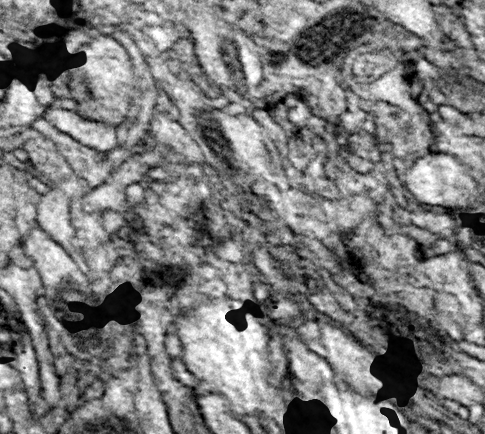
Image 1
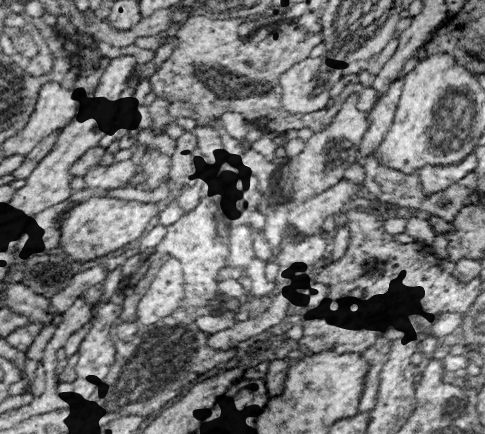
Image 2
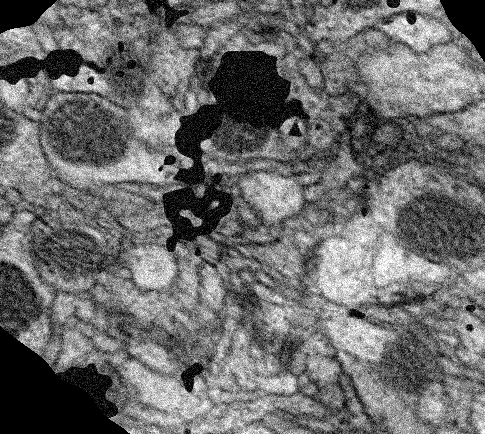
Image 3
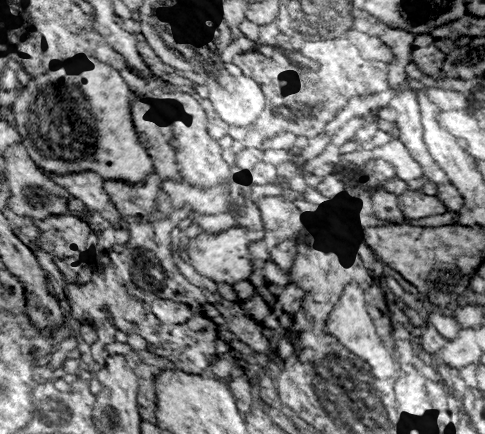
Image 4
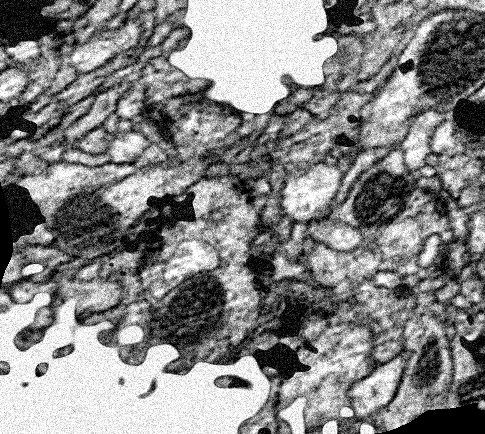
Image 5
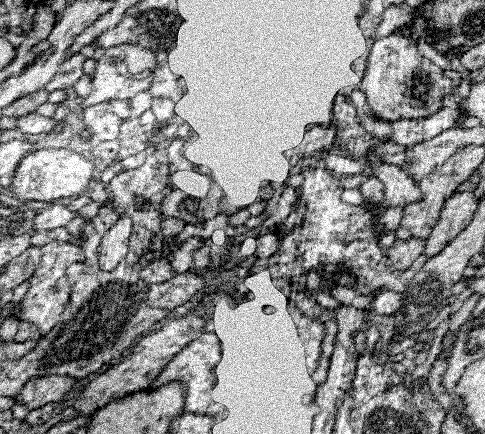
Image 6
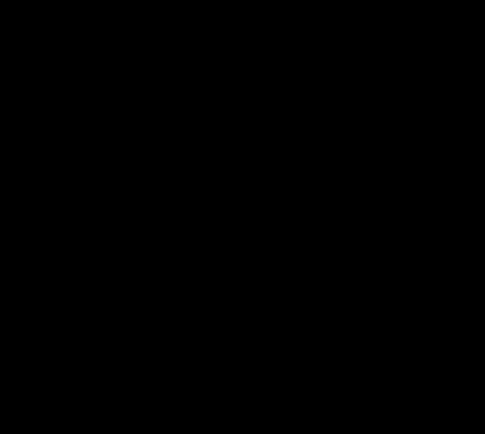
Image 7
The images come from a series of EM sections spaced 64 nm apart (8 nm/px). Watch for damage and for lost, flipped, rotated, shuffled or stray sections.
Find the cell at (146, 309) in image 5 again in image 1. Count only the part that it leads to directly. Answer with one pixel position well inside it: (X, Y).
(451, 273)

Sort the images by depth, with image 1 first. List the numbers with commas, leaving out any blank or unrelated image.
1, 6, 2, 4, 3, 5

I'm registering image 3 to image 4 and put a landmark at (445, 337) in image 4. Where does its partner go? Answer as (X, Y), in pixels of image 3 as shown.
(454, 338)

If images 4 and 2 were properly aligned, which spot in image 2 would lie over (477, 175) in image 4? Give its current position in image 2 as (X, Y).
(67, 143)

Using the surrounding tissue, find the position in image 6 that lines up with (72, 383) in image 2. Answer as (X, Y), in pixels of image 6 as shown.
(16, 326)

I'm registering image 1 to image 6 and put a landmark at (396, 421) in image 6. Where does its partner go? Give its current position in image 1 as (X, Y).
(94, 426)

